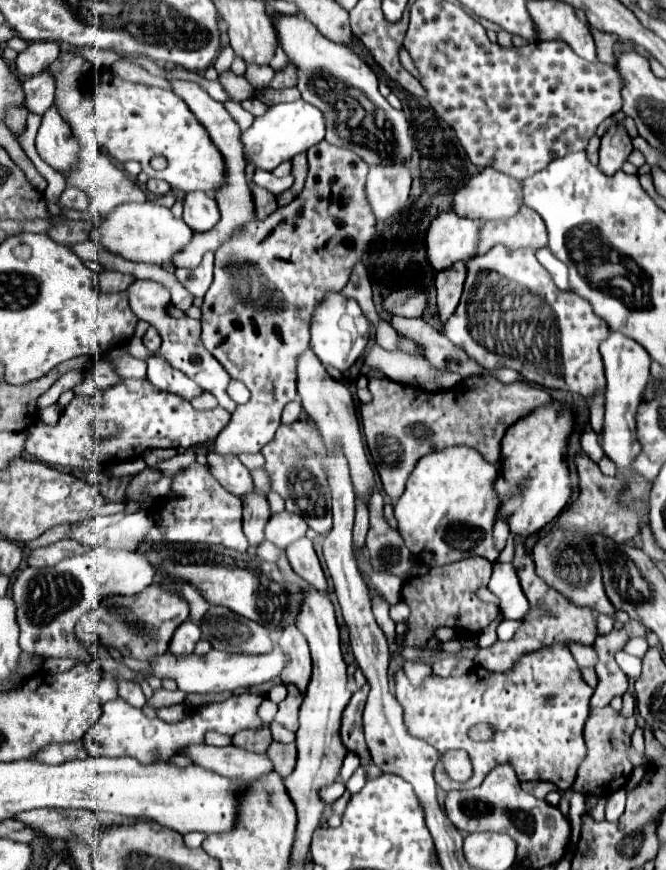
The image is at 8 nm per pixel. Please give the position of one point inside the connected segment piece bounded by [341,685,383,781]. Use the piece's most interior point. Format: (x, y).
(351, 725)

